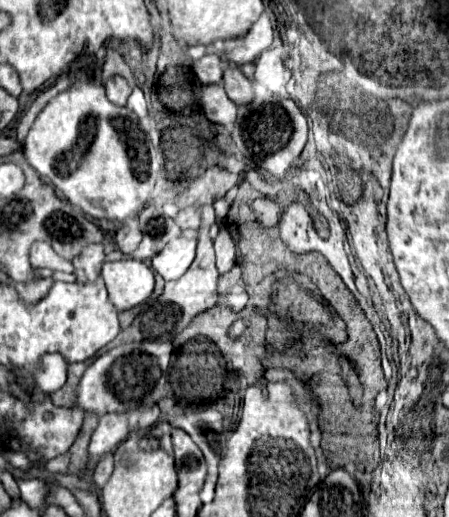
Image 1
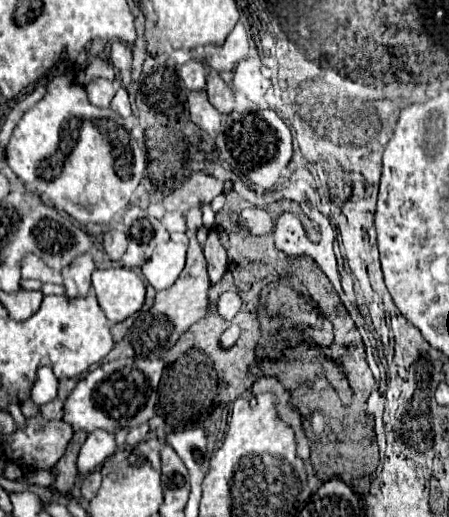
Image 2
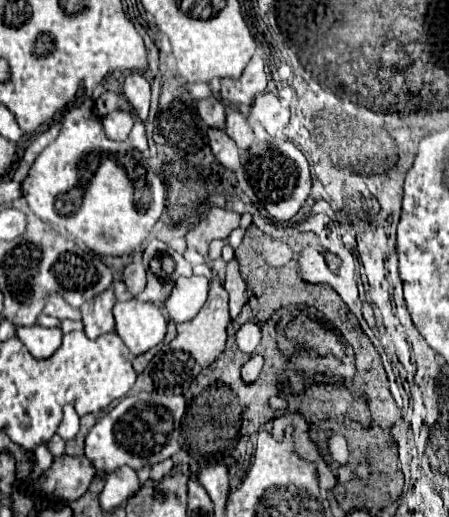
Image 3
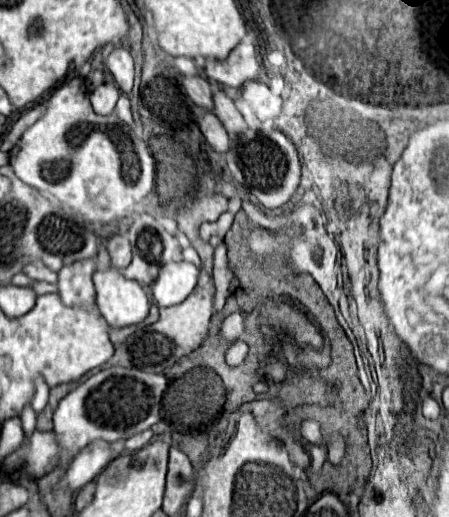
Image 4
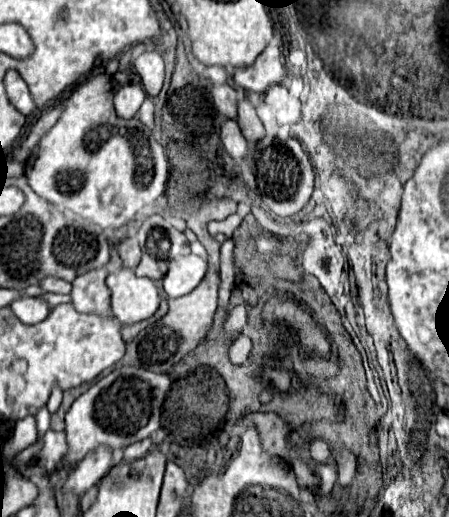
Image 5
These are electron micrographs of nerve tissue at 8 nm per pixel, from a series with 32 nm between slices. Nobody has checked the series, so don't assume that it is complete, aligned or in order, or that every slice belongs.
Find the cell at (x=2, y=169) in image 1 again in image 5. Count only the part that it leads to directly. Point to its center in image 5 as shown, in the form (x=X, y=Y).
(x=7, y=201)

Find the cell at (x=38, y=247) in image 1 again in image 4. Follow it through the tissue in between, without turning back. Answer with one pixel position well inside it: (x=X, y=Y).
(x=36, y=269)

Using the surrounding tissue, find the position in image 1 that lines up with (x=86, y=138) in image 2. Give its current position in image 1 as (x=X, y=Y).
(x=103, y=135)

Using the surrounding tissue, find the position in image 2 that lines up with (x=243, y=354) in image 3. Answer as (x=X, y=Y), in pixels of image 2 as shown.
(x=221, y=322)

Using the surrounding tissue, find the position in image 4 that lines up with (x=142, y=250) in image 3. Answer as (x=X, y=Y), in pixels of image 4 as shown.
(x=129, y=224)

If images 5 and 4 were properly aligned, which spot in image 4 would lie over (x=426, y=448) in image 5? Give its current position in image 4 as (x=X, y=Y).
(x=412, y=429)

